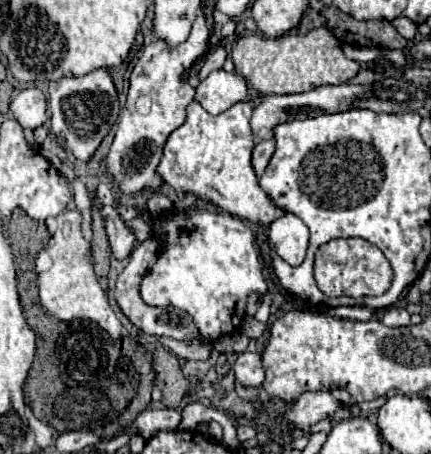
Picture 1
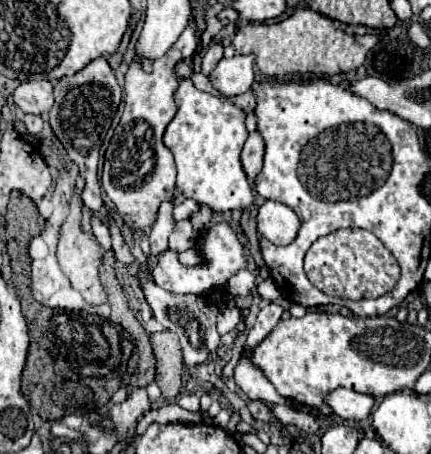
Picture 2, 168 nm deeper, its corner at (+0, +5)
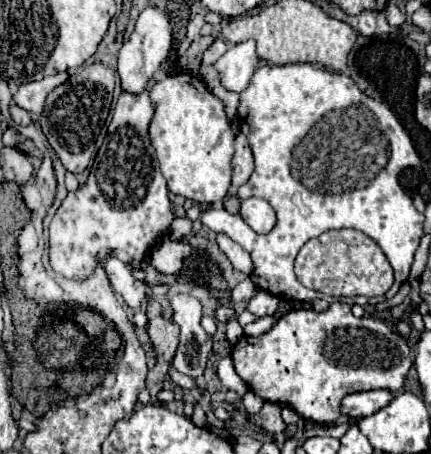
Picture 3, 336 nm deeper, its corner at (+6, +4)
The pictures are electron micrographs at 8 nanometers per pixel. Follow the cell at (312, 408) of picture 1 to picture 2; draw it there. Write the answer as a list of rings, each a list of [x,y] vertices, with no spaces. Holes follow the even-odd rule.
[[[334,389],[326,395],[326,405],[332,409],[334,415],[348,419],[348,421],[362,421],[370,415],[374,407],[374,397],[372,395],[362,395],[350,389]]]

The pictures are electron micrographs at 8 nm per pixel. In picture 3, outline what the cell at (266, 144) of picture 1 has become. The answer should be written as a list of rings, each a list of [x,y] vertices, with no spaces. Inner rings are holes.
[[[244,134],[236,136],[234,146],[236,146],[236,154],[234,154],[234,160],[232,160],[232,168],[234,168],[232,186],[238,188],[238,186],[246,184],[250,174],[254,172],[254,156],[252,156],[252,150],[250,150]]]

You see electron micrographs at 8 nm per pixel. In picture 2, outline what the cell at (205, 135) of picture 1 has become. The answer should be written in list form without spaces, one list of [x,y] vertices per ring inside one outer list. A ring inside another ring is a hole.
[[[190,79],[180,81],[180,87],[174,99],[178,105],[178,113],[166,127],[164,143],[172,151],[174,161],[176,161],[176,169],[178,169],[176,187],[186,197],[208,205],[212,211],[244,211],[246,207],[254,203],[254,189],[250,187],[248,177],[242,169],[242,161],[240,161],[242,145],[246,143],[246,137],[248,137],[248,131],[244,125],[246,113],[240,107],[236,107],[230,99],[222,99],[222,97],[198,91]]]

